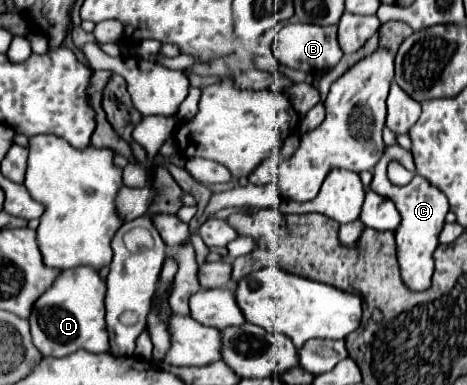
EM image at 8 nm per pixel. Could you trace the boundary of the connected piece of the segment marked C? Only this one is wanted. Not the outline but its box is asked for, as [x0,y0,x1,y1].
[371,146,449,290]

